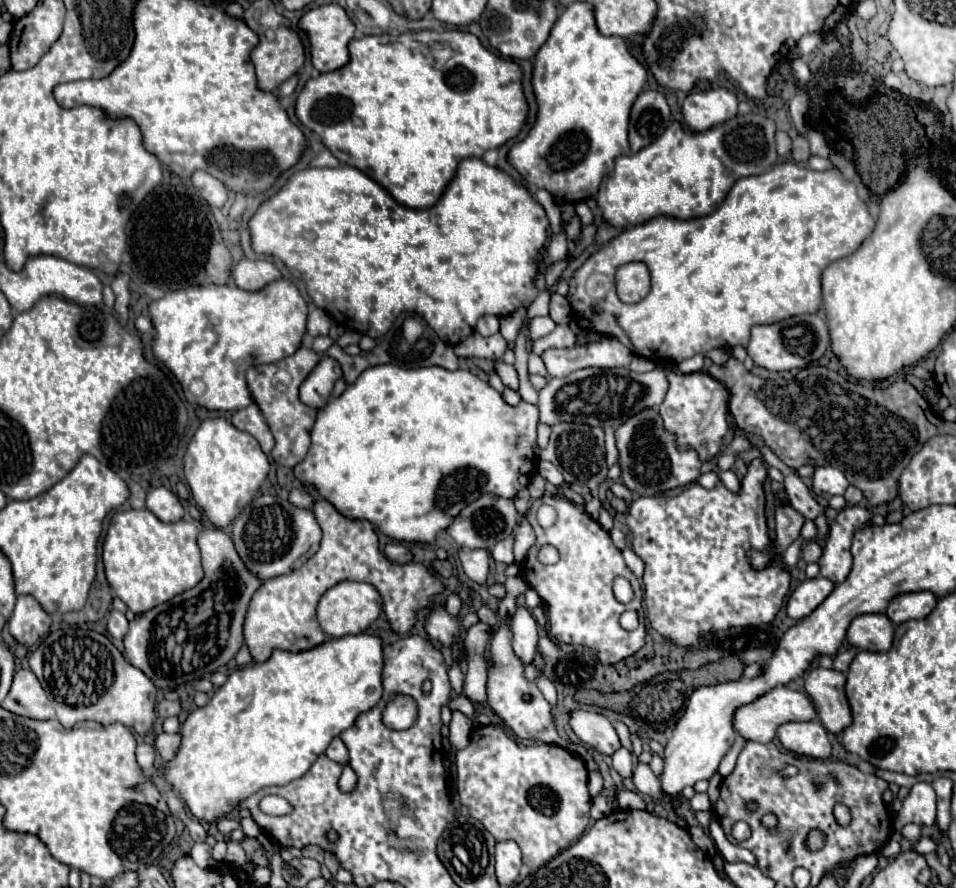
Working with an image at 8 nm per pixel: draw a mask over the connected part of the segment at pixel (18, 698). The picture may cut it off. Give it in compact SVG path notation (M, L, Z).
M19 669L15 673L11 691L5 697L5 701L1 703L1 707L15 715L39 719L39 721L55 717L55 711L49 705L45 691L31 669Z

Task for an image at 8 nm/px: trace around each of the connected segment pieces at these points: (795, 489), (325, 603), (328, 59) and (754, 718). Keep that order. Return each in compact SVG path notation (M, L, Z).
M761 445L757 449L761 451L763 459L771 467L777 467L783 473L783 487L785 487L787 497L789 497L789 503L791 503L791 507L795 511L799 511L807 519L815 519L819 513L823 513L823 507L817 503L817 499L813 497L813 493L809 491L809 487L801 481L801 477L797 477L795 469L787 467L767 445Z
M341 581L321 597L317 607L317 621L329 637L357 635L363 633L379 617L381 609L383 609L383 599L373 585L357 581Z
M323 5L323 7L309 9L299 19L299 29L305 31L305 35L309 39L311 63L313 63L313 67L317 71L321 71L321 73L335 71L335 69L341 69L349 61L349 49L347 49L347 45L353 39L355 25L351 23L351 19L349 19L349 15L345 13L343 7L339 7L339 5Z
M779 685L779 687L771 689L769 693L765 693L763 697L759 697L757 701L739 707L735 711L735 729L749 741L769 743L777 735L779 725L789 723L789 721L815 721L815 719L817 719L817 709L805 693Z

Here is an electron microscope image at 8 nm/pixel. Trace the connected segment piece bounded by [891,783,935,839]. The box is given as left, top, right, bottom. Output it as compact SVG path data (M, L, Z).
M915 783L903 801L901 811L893 819L893 839L899 839L903 825L917 823L921 827L935 825L935 791L929 783Z

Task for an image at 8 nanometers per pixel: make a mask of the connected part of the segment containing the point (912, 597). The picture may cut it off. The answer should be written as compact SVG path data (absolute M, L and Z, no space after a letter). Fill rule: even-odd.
M921 591L921 593L905 593L895 597L889 607L887 607L887 617L899 625L905 623L907 619L923 619L925 615L929 615L933 611L933 607L937 605L937 597L929 591Z

